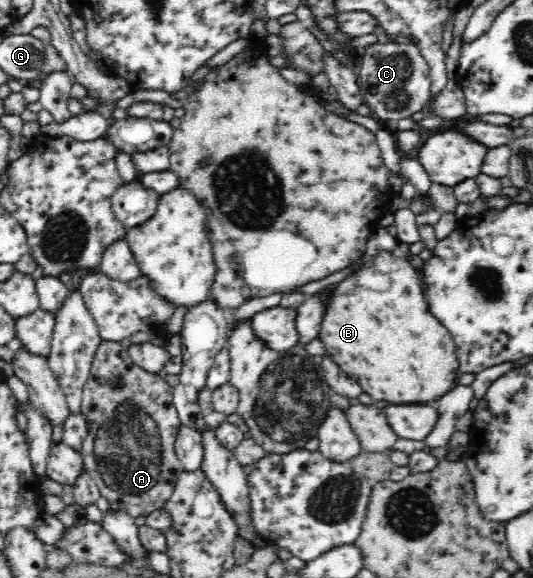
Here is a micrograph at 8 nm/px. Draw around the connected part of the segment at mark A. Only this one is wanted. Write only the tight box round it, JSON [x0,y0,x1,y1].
[80,340,183,518]

